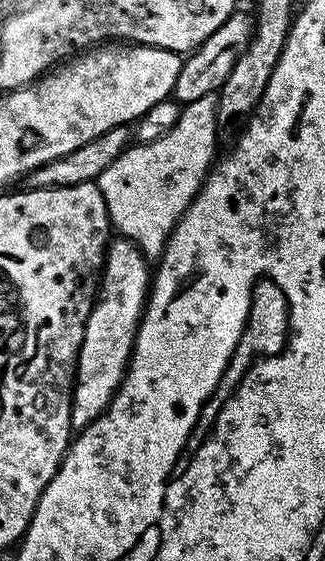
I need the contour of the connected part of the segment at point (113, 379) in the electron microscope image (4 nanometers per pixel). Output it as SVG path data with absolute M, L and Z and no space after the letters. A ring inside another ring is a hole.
M116 238L108 245L108 253L104 256L104 271L100 278L100 287L96 293L96 299L90 310L90 318L86 322L86 330L84 331L84 337L82 338L82 346L80 347L80 353L76 359L76 383L72 386L72 427L79 430L90 426L90 422L94 422L99 418L103 412L108 411L108 404L114 398L114 394L120 389L121 382L124 381L125 375L128 370L128 361L132 359L132 347L136 341L136 331L140 325L140 318L144 315L144 306L148 299L148 293L150 291L150 264L149 261L144 259L143 254L139 251L135 244L131 240Z

